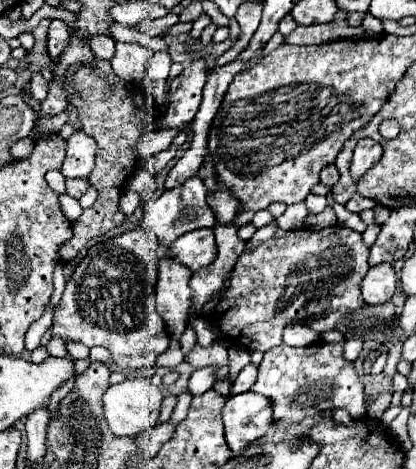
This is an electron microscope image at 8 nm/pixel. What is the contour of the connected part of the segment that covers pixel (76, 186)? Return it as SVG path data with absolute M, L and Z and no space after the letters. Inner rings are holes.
M66 179L68 195L72 195L74 199L80 199L82 193L86 191L86 187L88 187L88 181L84 181L84 179Z

